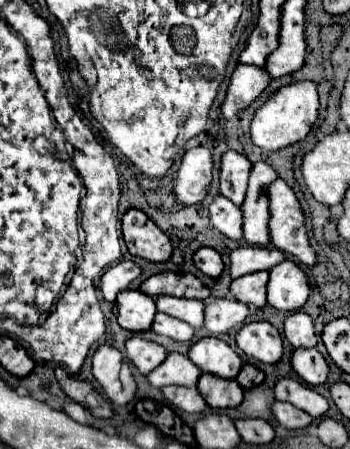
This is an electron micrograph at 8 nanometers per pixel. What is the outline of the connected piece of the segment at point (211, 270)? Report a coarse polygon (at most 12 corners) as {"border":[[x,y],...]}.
{"border":[[199,248],[193,262],[205,276],[217,280],[225,268],[219,252]]}

